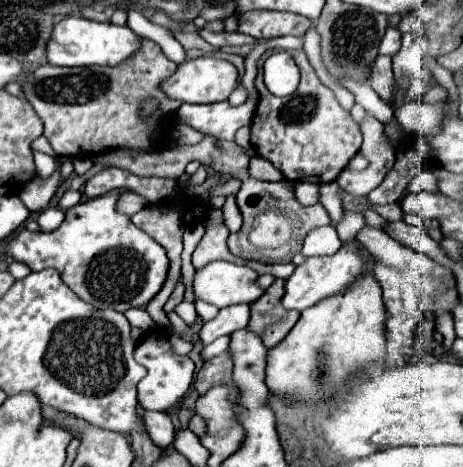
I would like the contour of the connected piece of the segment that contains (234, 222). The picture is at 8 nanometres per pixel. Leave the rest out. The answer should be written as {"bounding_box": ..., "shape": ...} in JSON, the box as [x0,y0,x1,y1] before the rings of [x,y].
{"bounding_box":[225,197,241,231],"shape":[[[227,197],[225,201],[225,225],[229,227],[229,231],[239,231],[241,229],[241,213],[237,209],[237,203],[235,203],[235,197]]]}

